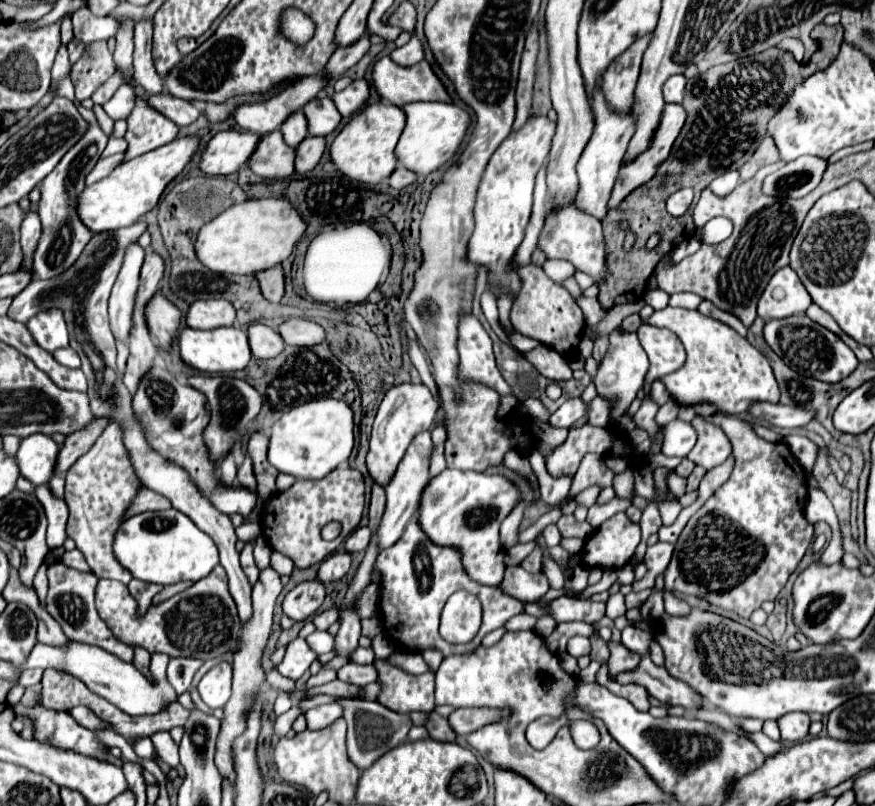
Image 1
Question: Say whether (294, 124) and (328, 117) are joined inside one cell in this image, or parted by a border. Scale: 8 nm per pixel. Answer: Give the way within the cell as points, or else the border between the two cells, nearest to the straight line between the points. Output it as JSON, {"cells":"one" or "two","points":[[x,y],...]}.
{"cells":"two","points":[[302,109],[302,112],[304,112],[305,119],[308,121],[309,135]]}

